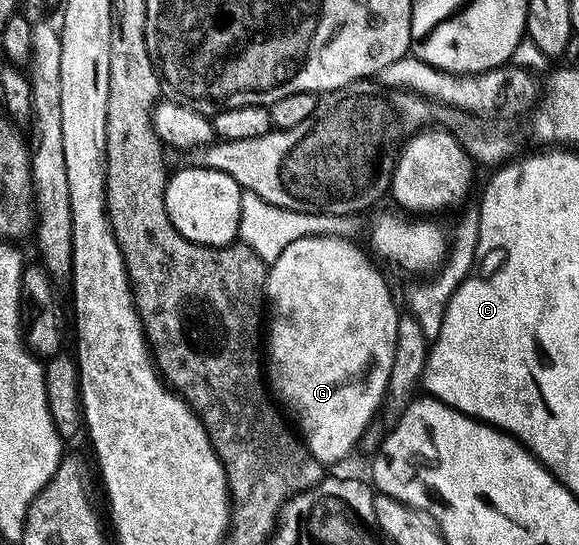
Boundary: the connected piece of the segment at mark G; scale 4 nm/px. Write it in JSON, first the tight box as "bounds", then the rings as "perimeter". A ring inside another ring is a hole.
{"bounds":[266,234,402,464],"perimeter":[[[316,234],[313,238],[294,240],[294,244],[288,245],[286,252],[282,252],[282,256],[278,256],[278,260],[274,260],[267,267],[266,302],[270,307],[270,314],[272,310],[272,319],[269,322],[267,319],[266,322],[266,382],[274,395],[275,401],[289,415],[292,413],[297,418],[294,426],[304,445],[307,446],[308,453],[325,464],[342,461],[355,448],[356,444],[358,446],[361,443],[366,431],[369,429],[368,424],[376,414],[376,409],[379,411],[385,401],[388,381],[390,380],[394,346],[398,337],[398,322],[402,314],[399,309],[396,310],[396,302],[392,299],[392,290],[388,287],[388,282],[384,279],[383,272],[379,270],[381,267],[367,253],[365,254],[347,237]]]}

